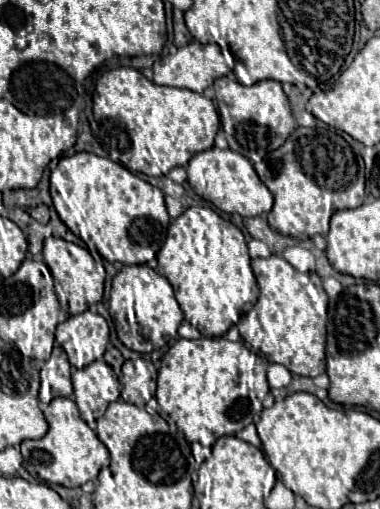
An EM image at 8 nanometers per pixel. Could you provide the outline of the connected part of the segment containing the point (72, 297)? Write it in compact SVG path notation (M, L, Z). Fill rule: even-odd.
M47 238L43 242L43 262L51 270L60 307L70 315L85 312L91 304L97 304L103 298L106 271L101 263L91 258L87 248L81 248L63 238Z

